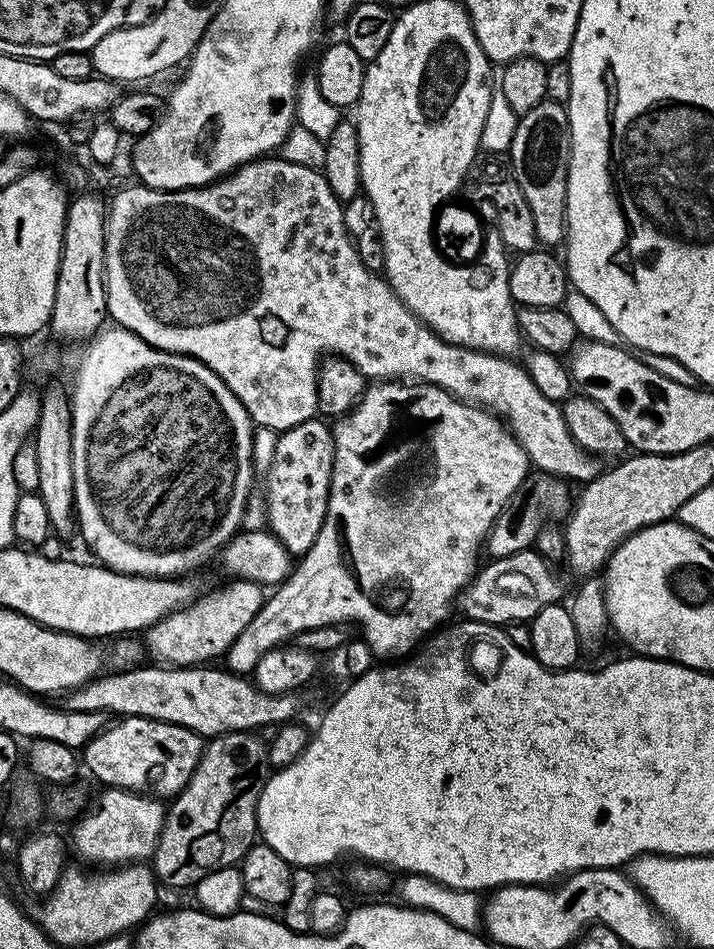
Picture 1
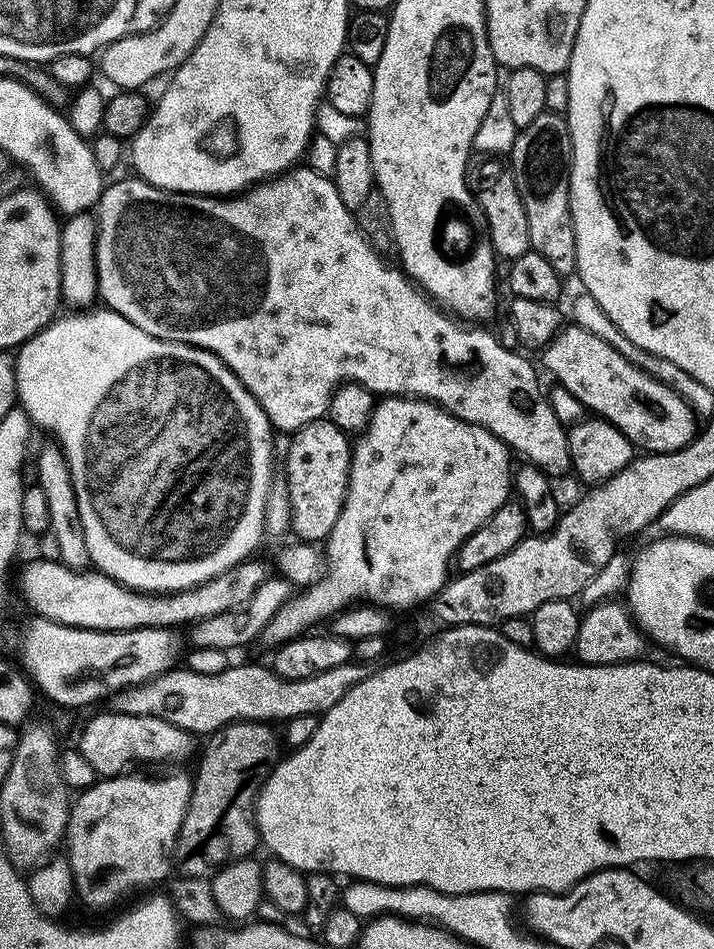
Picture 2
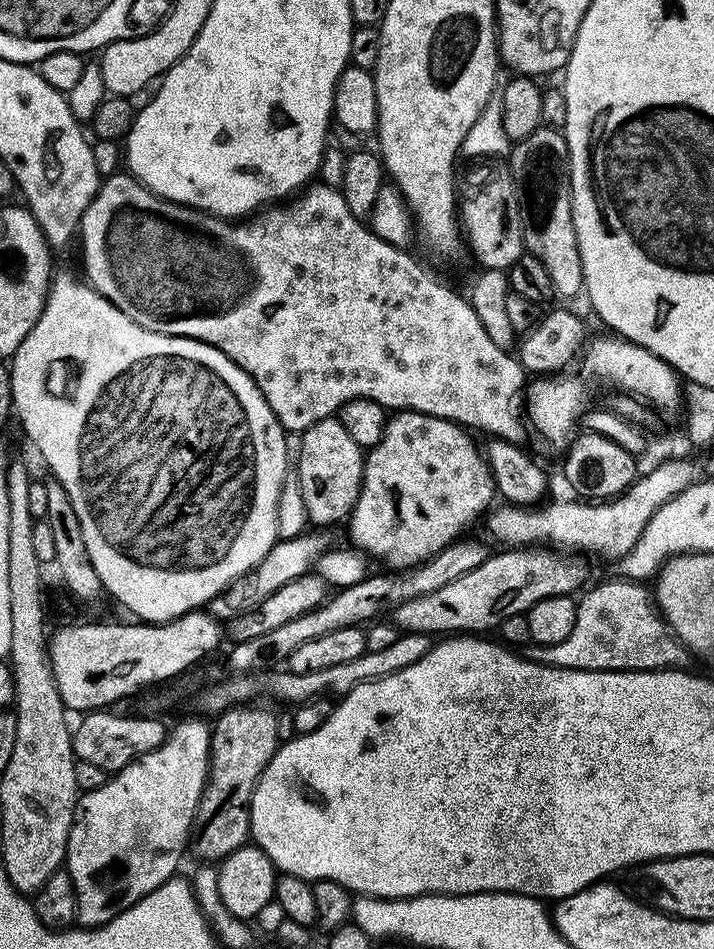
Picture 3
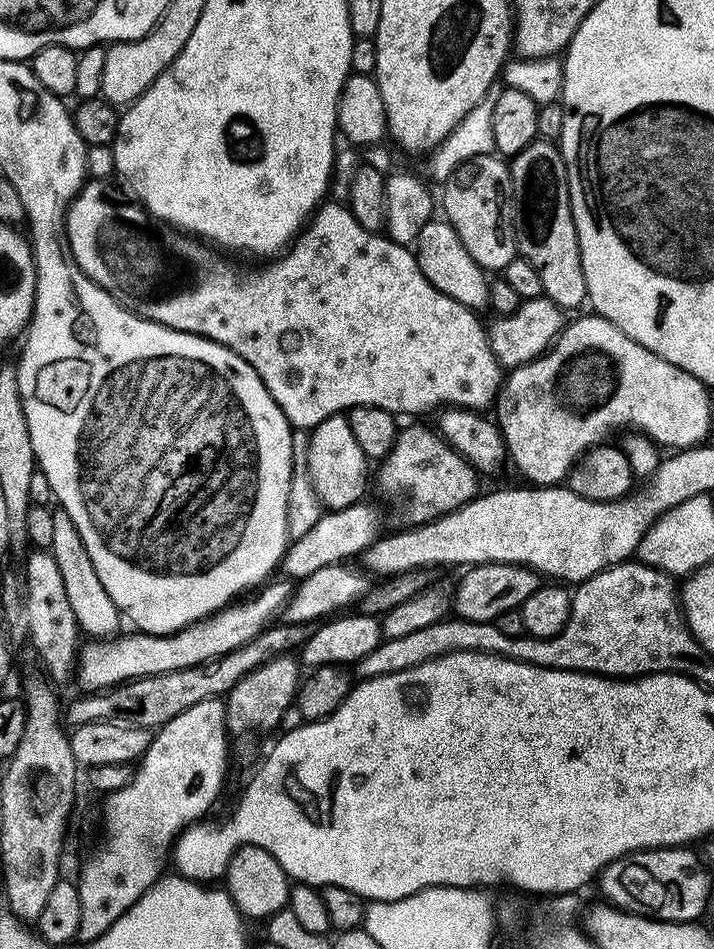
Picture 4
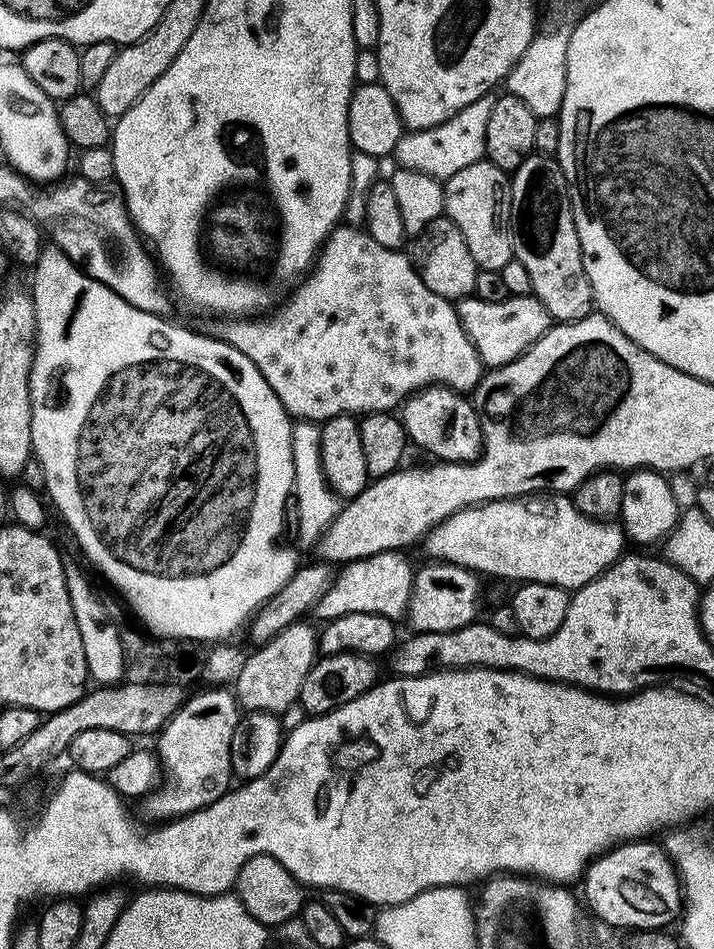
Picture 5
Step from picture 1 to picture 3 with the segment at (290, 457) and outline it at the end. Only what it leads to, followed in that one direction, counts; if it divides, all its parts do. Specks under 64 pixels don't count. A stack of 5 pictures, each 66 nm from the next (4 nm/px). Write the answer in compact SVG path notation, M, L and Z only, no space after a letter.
M339 418L319 420L302 433L300 461L295 461L294 472L300 475L298 491L304 499L304 514L316 524L336 524L339 520L347 521L352 508L360 497L360 483L364 477L365 453L350 438Z

